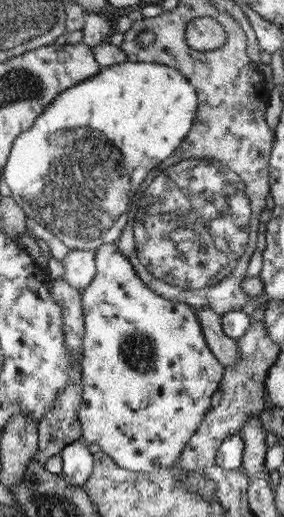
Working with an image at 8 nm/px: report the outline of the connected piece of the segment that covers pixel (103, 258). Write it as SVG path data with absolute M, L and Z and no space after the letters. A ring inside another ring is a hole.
M102 245L96 250L95 266L96 273L93 280L81 292L85 333L81 346L83 400L79 406L78 419L81 424L82 438L87 444L98 444L101 452L112 457L120 466L129 471L151 472L159 469L171 471L178 466L178 459L182 451L201 427L203 419L206 418L206 412L211 408L211 398L221 388L221 378L225 375L225 366L221 364L206 343L196 309L187 303L172 302L171 299L165 299L149 289L115 245Z

